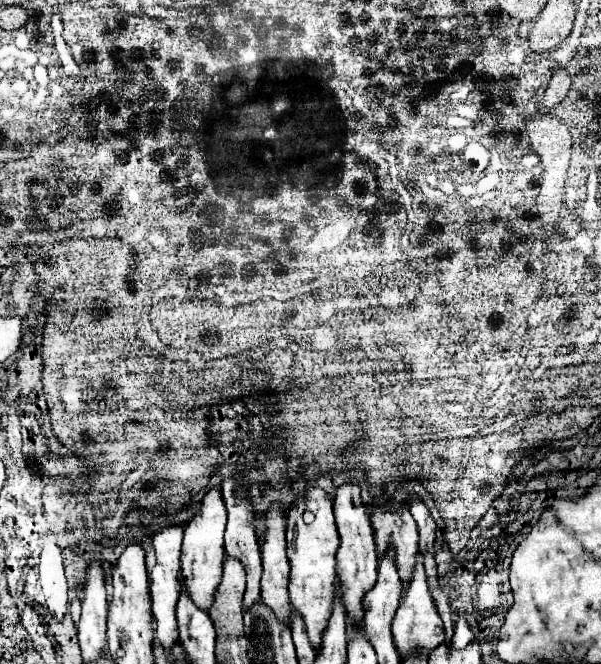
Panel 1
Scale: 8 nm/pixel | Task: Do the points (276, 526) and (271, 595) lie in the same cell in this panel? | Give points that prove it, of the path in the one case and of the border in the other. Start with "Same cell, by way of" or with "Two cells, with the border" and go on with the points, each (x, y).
Same cell, by way of (270, 561)

